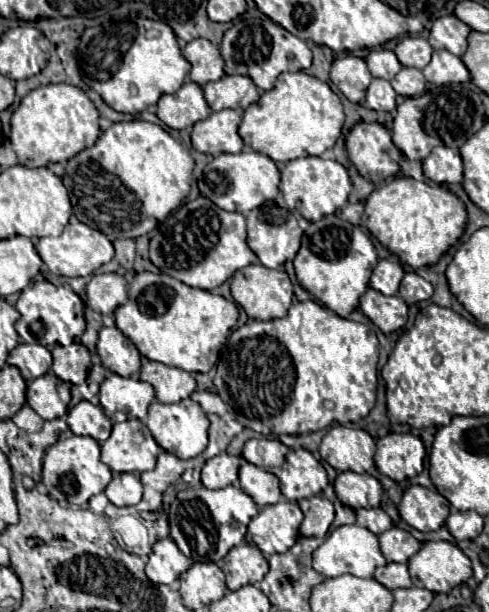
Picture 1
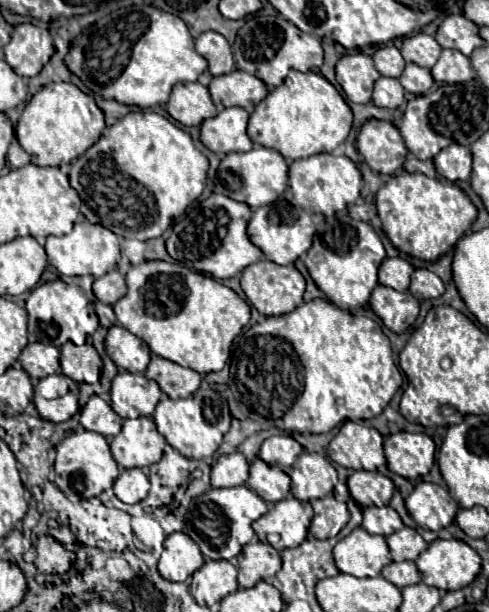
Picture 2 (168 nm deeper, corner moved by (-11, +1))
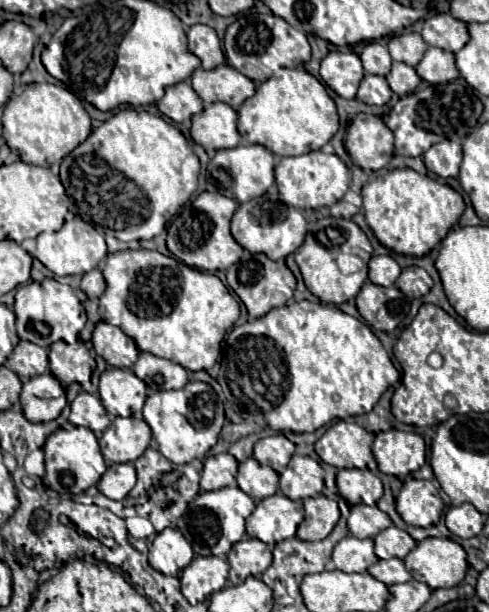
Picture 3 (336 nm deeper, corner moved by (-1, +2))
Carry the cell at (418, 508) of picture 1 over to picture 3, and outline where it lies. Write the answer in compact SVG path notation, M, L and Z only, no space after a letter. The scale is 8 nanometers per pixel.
M410 478L396 498L396 510L406 524L428 528L440 520L444 502L430 480Z

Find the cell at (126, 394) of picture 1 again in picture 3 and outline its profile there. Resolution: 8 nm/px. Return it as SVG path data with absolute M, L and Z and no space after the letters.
M108 368L100 376L100 400L112 416L132 416L142 410L146 384L128 368Z

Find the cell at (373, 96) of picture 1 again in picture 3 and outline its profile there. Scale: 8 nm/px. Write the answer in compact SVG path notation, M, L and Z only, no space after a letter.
M366 74L360 82L360 88L358 88L358 100L362 100L364 104L376 104L376 106L384 106L388 104L392 96L392 90L388 86L388 82L382 78L382 76L372 76L372 74Z

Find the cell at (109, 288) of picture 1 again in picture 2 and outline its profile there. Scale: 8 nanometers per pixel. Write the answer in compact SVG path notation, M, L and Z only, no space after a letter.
M108 271L106 275L98 277L92 285L94 289L94 295L100 303L106 303L106 305L114 305L116 299L120 299L120 295L124 295L126 291L126 283L124 283L124 277L122 273L118 271Z

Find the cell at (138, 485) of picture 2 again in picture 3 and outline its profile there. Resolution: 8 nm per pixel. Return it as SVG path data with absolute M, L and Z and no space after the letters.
M112 464L100 478L100 492L110 500L122 500L136 482L136 470L132 464Z

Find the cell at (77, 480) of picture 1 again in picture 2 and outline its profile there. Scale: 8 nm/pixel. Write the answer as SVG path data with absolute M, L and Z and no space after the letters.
M76 431L70 433L68 437L64 437L58 445L56 445L56 463L54 463L54 471L56 471L56 479L54 483L60 487L62 493L66 493L68 497L78 495L82 499L90 499L100 495L102 491L110 489L112 483L118 477L118 465L110 453L108 441L94 431Z

